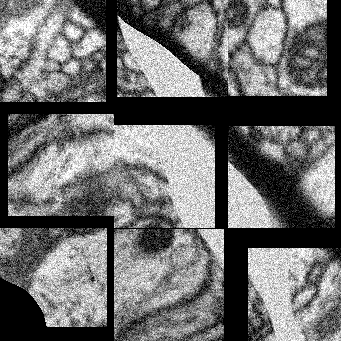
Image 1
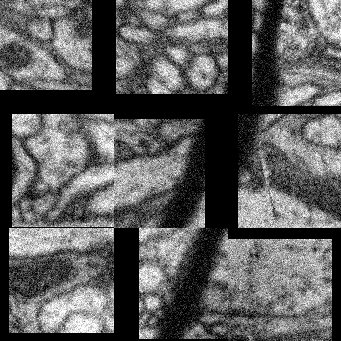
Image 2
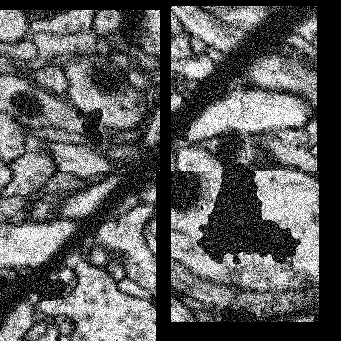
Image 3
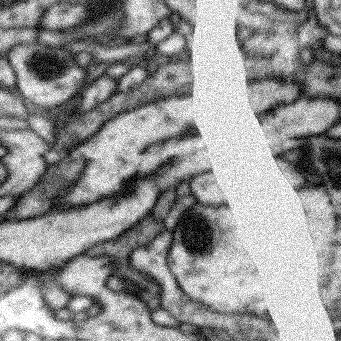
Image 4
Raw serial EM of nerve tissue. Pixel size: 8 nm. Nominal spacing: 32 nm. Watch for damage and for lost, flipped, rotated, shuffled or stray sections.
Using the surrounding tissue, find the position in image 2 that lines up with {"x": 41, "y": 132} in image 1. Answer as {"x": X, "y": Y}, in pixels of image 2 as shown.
{"x": 289, "y": 77}

